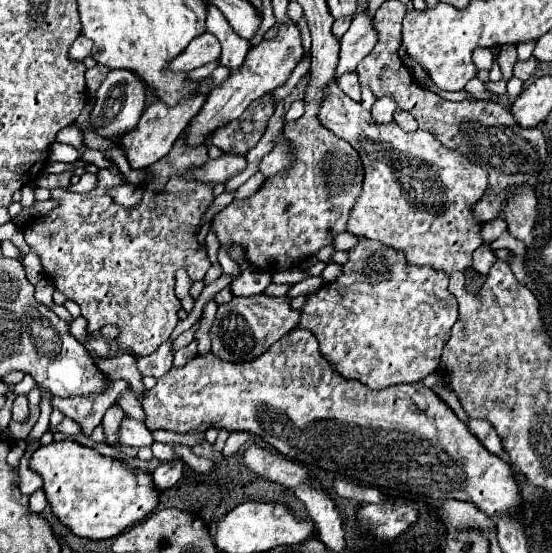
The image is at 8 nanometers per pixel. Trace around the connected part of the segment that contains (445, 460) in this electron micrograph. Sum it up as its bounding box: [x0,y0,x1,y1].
[143,330,521,518]

